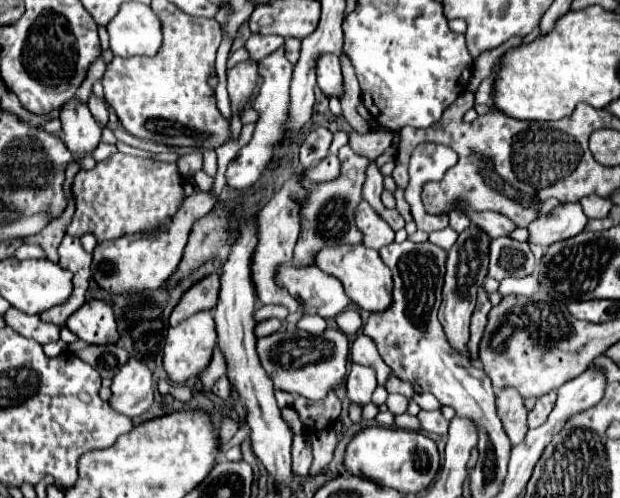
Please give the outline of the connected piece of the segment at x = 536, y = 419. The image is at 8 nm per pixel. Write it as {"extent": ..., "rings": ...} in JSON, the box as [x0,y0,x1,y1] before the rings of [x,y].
{"extent":[528,391,556,427],"rings":[[[550,391],[550,393],[542,395],[542,397],[536,401],[534,411],[528,413],[528,425],[530,425],[530,427],[542,425],[542,423],[548,419],[550,411],[554,409],[554,403],[556,403],[556,391]]]}

